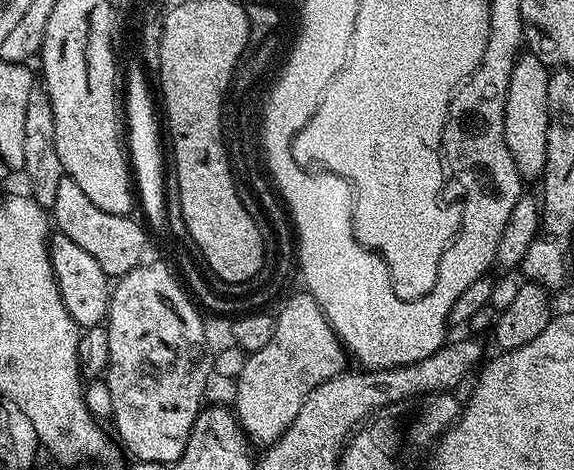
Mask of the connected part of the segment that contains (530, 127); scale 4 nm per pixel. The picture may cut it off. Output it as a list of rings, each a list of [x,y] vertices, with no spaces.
[[[521,54],[514,62],[514,70],[510,74],[504,111],[504,133],[512,161],[516,163],[516,168],[525,181],[540,178],[546,166],[549,75],[549,65],[531,54]]]

